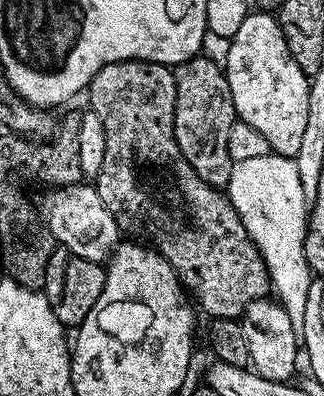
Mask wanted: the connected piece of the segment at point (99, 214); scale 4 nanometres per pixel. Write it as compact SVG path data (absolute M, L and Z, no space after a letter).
M80 181L48 190L43 207L41 203L41 215L58 246L77 253L77 257L85 257L85 261L102 264L120 242L121 229L116 225L113 213L105 209L105 201L101 201L99 192L94 186L87 184L86 187L85 184Z

